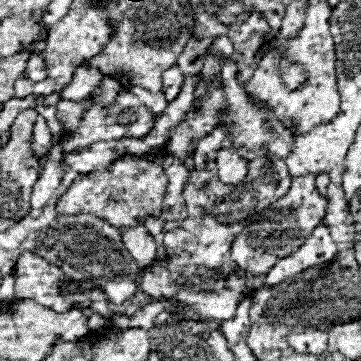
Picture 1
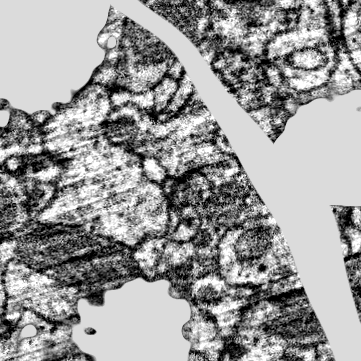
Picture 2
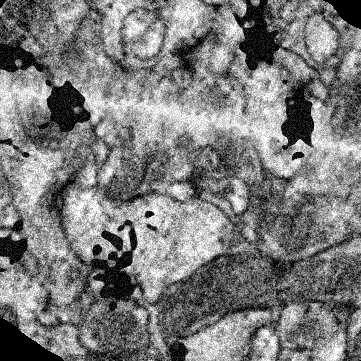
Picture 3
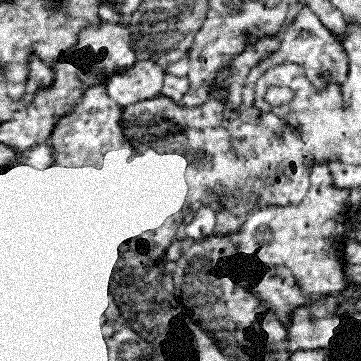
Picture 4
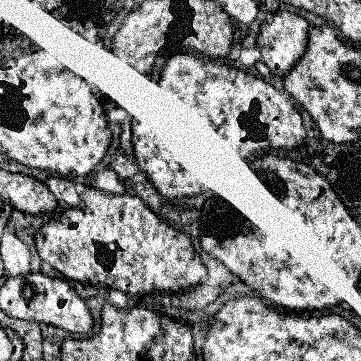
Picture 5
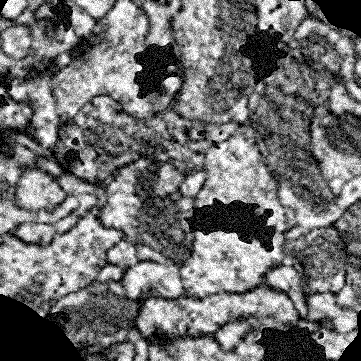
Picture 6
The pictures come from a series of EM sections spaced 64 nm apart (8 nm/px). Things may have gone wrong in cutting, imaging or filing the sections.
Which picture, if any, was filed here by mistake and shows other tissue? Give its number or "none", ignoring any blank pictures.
5

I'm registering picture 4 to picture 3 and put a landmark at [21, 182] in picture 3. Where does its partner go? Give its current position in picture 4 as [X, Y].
[84, 39]

